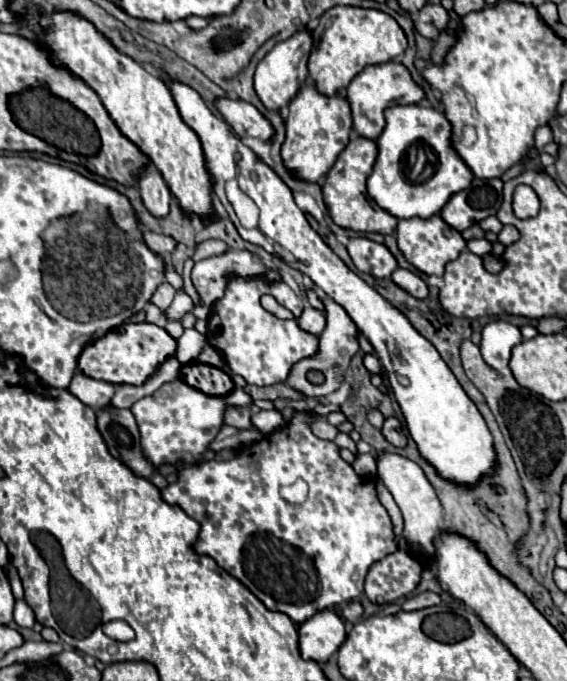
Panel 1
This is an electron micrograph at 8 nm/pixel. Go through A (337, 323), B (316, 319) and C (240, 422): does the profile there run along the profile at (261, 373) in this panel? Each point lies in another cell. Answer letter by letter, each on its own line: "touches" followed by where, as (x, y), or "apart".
A: touches (304, 358)
B: touches (303, 328)
C: apart

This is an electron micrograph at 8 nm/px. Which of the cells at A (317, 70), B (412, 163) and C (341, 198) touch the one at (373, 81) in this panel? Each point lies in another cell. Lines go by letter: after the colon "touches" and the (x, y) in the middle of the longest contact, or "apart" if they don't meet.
A: touches (363, 69)
B: touches (390, 106)
C: touches (365, 136)

